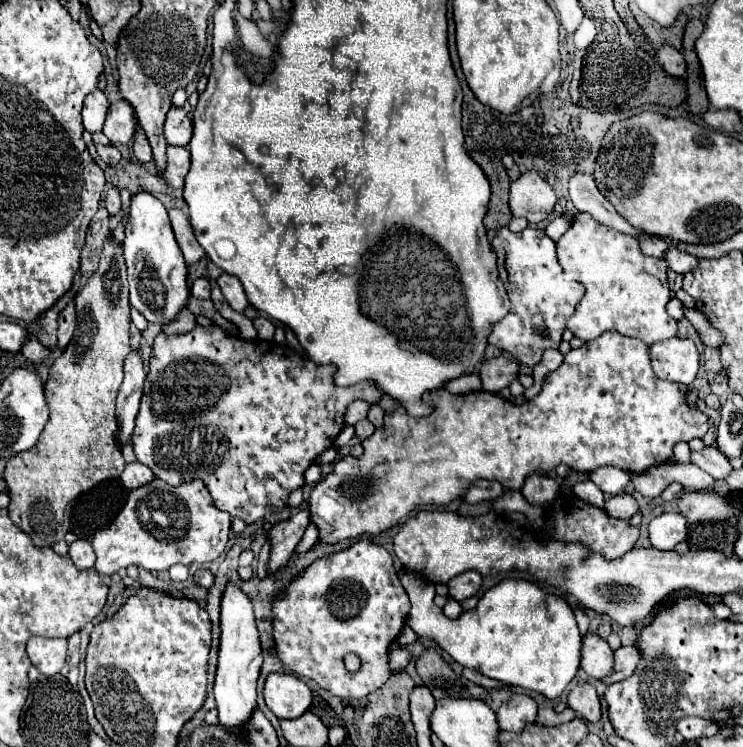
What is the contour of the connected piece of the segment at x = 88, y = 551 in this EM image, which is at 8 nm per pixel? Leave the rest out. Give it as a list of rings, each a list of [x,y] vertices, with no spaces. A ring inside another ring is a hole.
[[[76,540],[70,544],[70,550],[68,550],[68,556],[72,558],[72,562],[84,570],[84,568],[92,568],[94,564],[94,550],[90,546],[88,540]]]

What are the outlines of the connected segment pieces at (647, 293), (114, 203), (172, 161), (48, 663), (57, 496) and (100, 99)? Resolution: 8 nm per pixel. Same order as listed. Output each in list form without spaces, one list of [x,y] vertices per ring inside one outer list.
[[[578,212],[572,226],[556,242],[557,257],[562,267],[572,267],[586,292],[576,304],[568,328],[584,342],[598,338],[606,330],[616,330],[630,338],[640,338],[652,346],[676,336],[676,320],[666,314],[670,300],[666,262],[644,256],[636,238],[624,236],[598,224],[590,214]]]
[[[110,188],[106,192],[106,210],[108,210],[110,216],[120,212],[120,192],[116,188]]]
[[[168,146],[168,166],[164,172],[164,180],[172,188],[182,188],[188,168],[190,168],[190,152],[180,146]]]
[[[30,638],[28,658],[44,674],[58,674],[66,662],[66,640],[64,638]]]
[[[110,238],[104,246],[104,252],[100,254],[100,266],[98,270],[88,278],[86,286],[82,288],[82,292],[76,296],[76,320],[78,320],[78,326],[74,330],[74,338],[70,340],[70,344],[64,348],[62,356],[56,358],[56,362],[52,364],[50,368],[50,374],[48,374],[48,380],[46,380],[46,402],[48,402],[48,408],[50,408],[50,420],[44,428],[44,432],[40,434],[36,446],[32,450],[26,450],[24,454],[16,454],[8,460],[6,464],[6,470],[4,470],[4,482],[8,486],[8,492],[10,492],[10,516],[12,520],[16,522],[16,526],[20,526],[26,534],[30,534],[30,538],[34,540],[36,546],[52,546],[54,542],[62,540],[64,534],[70,530],[70,514],[72,514],[72,508],[74,508],[74,502],[76,498],[82,494],[82,492],[88,492],[90,488],[94,488],[96,484],[104,482],[104,480],[118,480],[122,470],[124,470],[124,458],[122,458],[122,452],[120,452],[120,444],[116,442],[116,430],[118,430],[118,422],[116,422],[116,394],[120,390],[120,382],[122,382],[122,362],[126,358],[126,354],[130,352],[130,302],[128,302],[128,282],[126,282],[126,264],[124,264],[124,258],[122,258],[122,250],[120,246]]]
[[[94,90],[86,96],[84,108],[82,108],[82,120],[84,128],[88,132],[100,132],[106,120],[106,110],[108,110],[108,100],[102,90]]]

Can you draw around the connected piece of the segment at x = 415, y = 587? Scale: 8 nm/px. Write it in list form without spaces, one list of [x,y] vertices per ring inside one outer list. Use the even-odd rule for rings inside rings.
[[[400,570],[398,578],[410,598],[410,614],[408,614],[408,626],[416,632],[420,640],[430,640],[436,646],[440,646],[444,652],[448,652],[460,666],[478,670],[480,674],[500,680],[504,684],[522,686],[528,690],[536,690],[544,694],[546,698],[558,698],[568,682],[576,676],[580,666],[580,644],[582,636],[578,632],[574,612],[568,606],[568,602],[562,596],[550,594],[542,590],[538,584],[522,578],[506,578],[484,592],[478,606],[462,612],[458,618],[448,618],[442,614],[442,610],[434,603],[436,595],[435,585],[420,578],[420,574],[412,570]]]

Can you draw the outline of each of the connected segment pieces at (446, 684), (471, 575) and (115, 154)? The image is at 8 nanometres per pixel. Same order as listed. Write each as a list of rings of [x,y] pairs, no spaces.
[[[426,650],[416,662],[416,670],[418,670],[420,678],[424,680],[424,684],[432,690],[436,700],[440,700],[440,698],[484,700],[492,692],[484,686],[478,686],[478,684],[462,678],[454,670],[450,670],[446,660],[440,658],[436,654],[436,650]]]
[[[470,570],[470,572],[458,574],[456,578],[452,578],[448,582],[448,590],[450,590],[450,596],[456,602],[462,602],[464,598],[470,598],[470,596],[478,594],[480,584],[482,584],[482,576],[476,570]]]
[[[108,144],[108,146],[96,146],[96,150],[98,150],[98,156],[108,166],[116,166],[120,162],[120,150],[116,146],[112,146],[112,144]]]

